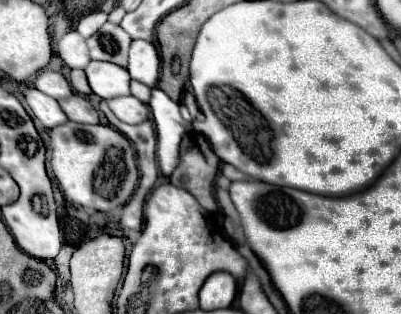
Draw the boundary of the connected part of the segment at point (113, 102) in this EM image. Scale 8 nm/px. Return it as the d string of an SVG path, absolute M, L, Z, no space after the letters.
M126 95L126 97L116 97L108 101L108 107L112 109L112 113L120 119L126 121L130 125L138 125L144 123L148 119L148 105L140 103L136 97Z

